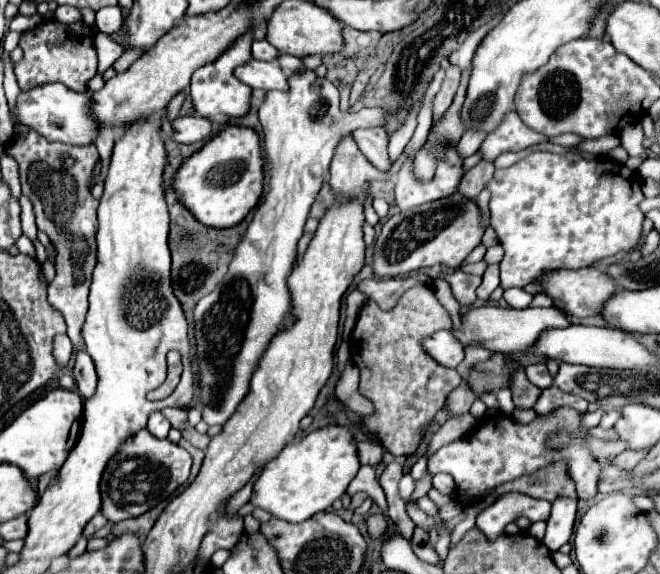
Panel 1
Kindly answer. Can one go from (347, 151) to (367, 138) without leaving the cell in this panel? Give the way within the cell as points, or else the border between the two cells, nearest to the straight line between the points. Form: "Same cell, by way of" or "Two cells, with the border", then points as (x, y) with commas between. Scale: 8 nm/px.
Two cells, with the border (351, 134), (355, 143), (358, 143), (359, 151), (363, 152), (367, 161), (373, 167), (384, 171)

